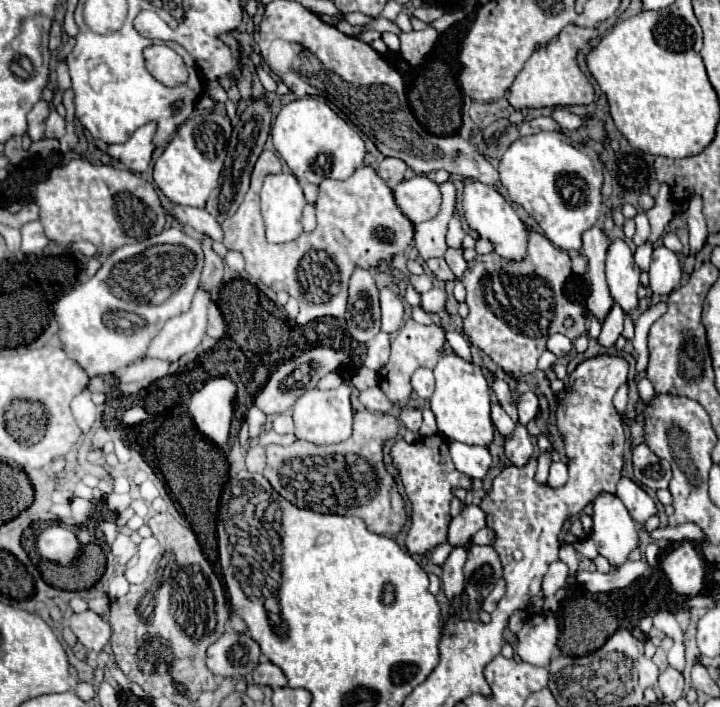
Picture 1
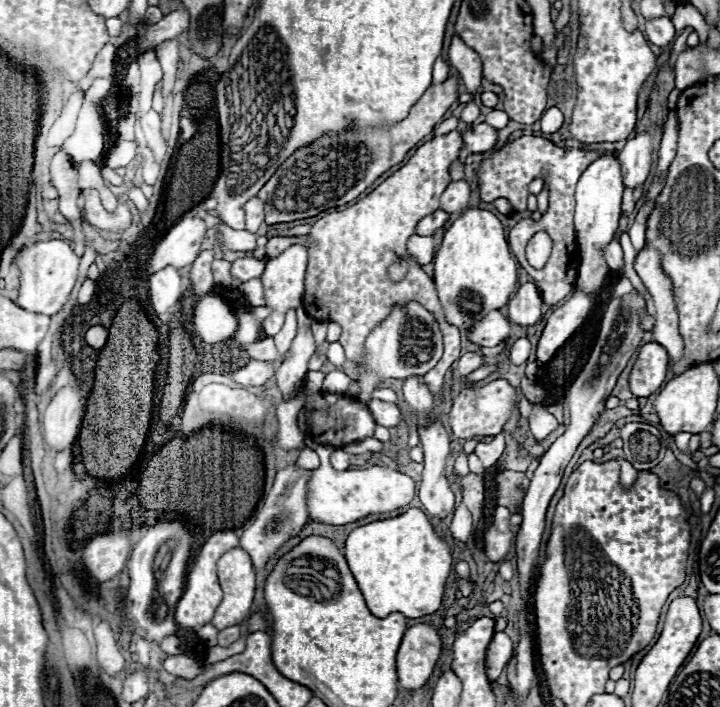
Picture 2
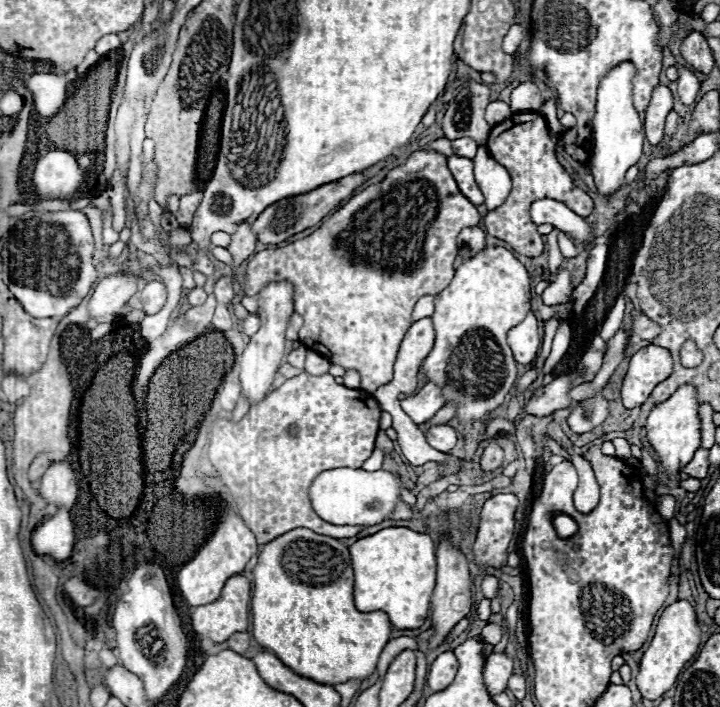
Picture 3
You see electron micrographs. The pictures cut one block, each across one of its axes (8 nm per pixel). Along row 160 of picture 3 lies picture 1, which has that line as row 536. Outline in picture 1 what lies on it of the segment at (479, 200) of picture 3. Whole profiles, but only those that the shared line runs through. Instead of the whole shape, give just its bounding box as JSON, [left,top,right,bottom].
[448,506,486,548]

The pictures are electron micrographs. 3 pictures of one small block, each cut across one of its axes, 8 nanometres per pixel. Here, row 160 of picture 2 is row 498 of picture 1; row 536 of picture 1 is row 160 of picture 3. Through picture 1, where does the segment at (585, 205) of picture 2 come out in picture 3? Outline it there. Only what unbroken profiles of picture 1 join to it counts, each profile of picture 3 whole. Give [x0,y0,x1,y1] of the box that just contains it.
[592,62,644,198]

